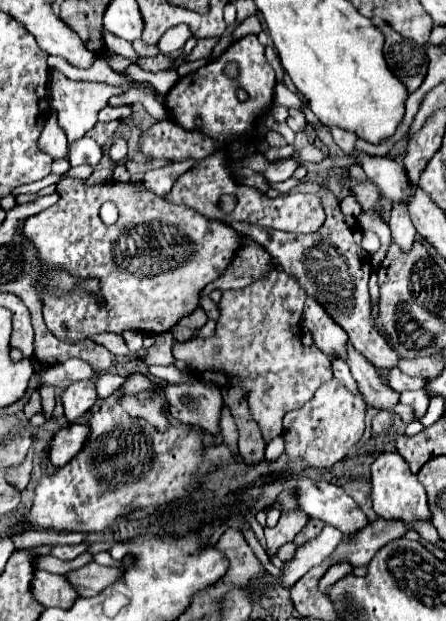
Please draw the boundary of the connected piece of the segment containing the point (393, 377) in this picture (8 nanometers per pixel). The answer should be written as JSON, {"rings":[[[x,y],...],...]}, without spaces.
{"rings":[[[395,367],[395,369],[391,369],[387,373],[387,383],[389,383],[391,389],[401,393],[401,391],[417,391],[417,389],[421,389],[425,379],[423,377],[409,377],[409,375],[401,373],[401,369]]]}

